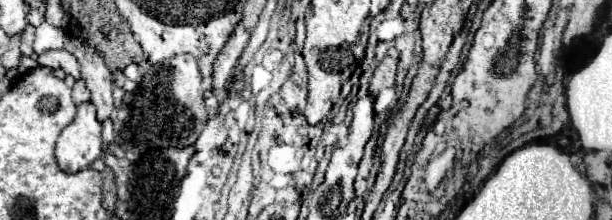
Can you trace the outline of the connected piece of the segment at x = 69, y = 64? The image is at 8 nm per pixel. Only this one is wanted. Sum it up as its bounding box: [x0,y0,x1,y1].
[37,50,81,78]

